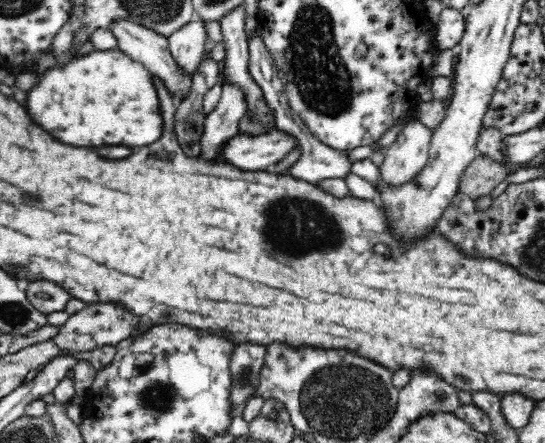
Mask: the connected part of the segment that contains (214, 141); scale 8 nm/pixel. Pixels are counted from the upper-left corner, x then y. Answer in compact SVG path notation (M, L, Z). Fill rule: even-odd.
M222 83L217 106L205 116L204 131L200 135L200 156L216 161L217 155L231 137L238 134L238 125L248 111L248 100L238 84Z

